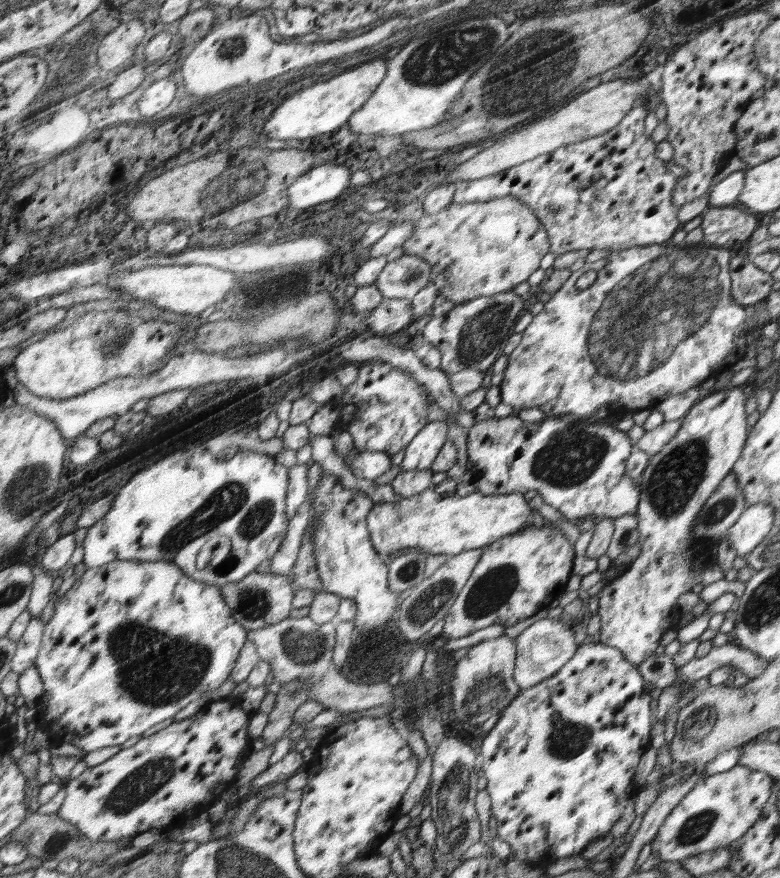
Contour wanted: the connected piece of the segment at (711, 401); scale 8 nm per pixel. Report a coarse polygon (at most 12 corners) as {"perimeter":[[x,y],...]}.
{"perimeter":[[743,386],[694,403],[638,480],[642,550],[599,591],[637,665],[701,582],[700,508],[744,448]]}

